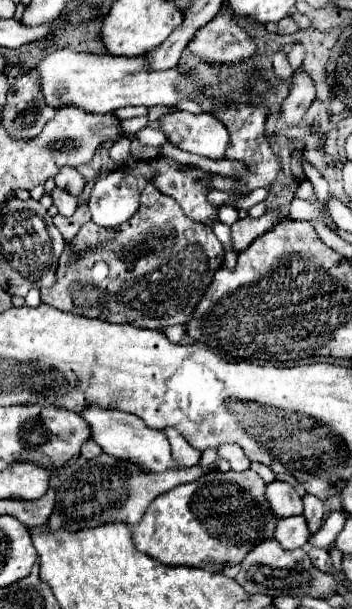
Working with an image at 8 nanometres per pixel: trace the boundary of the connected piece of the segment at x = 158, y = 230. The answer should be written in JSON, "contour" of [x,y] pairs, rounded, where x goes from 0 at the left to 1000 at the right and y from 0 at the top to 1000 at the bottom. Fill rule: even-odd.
{"contour":[[[418,300],[395,323],[395,343],[366,363],[321,376],[236,373],[219,389],[185,402],[168,429],[162,461],[151,471],[116,475],[116,488],[134,501],[168,511],[219,514],[236,521],[281,521],[315,530],[372,530],[412,540],[531,534],[548,521],[554,501],[571,494],[588,475],[588,461],[599,468],[611,445],[634,435],[634,422],[634,402],[588,369],[543,363],[491,330],[491,323],[463,320],[435,300]]]}

